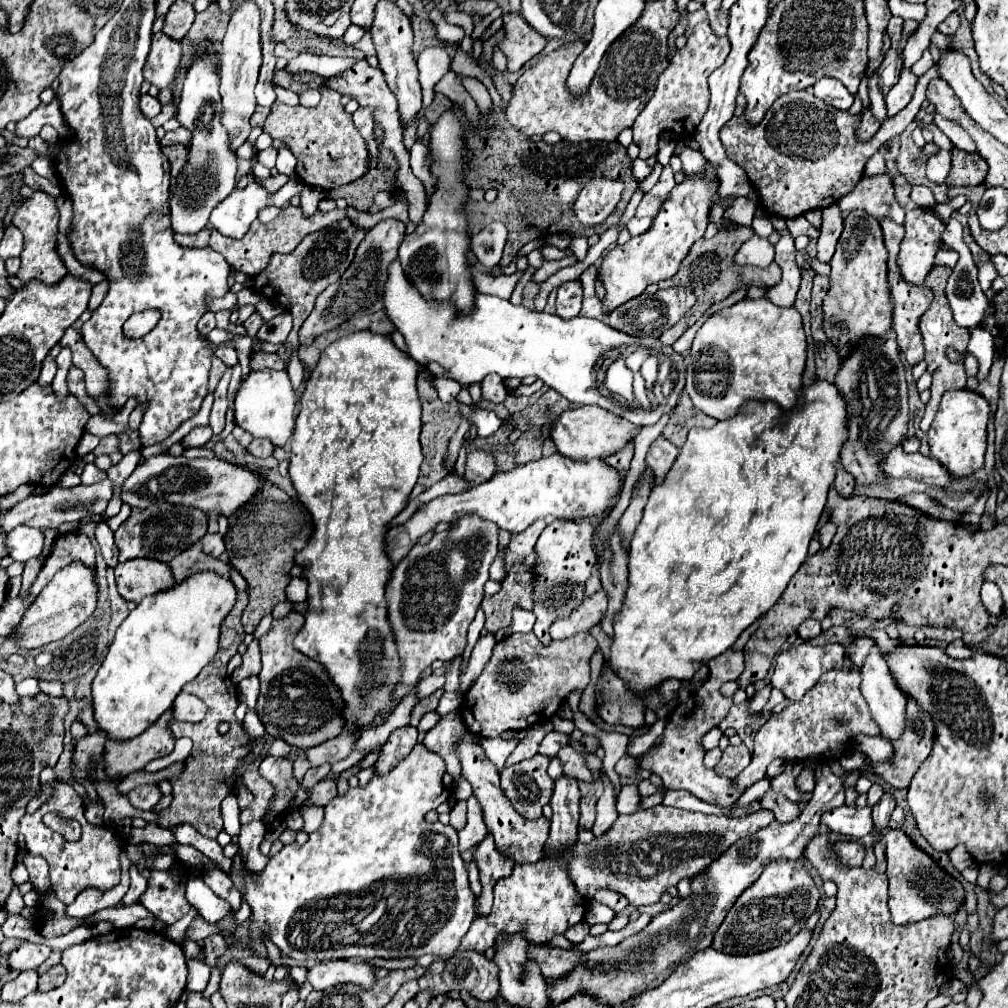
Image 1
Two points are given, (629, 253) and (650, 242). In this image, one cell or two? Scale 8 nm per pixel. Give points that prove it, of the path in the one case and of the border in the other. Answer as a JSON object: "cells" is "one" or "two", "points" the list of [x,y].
{"cells":"one","points":[[639,252]]}

